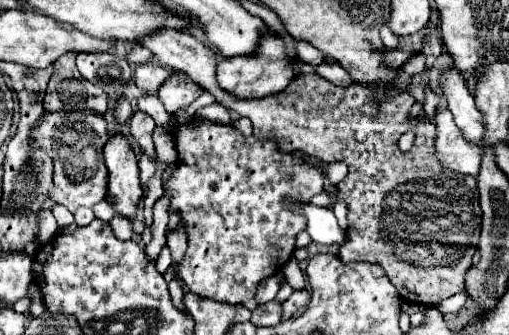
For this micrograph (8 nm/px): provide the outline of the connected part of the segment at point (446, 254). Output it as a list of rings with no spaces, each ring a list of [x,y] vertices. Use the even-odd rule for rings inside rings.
[[[162,27],[142,37],[140,45],[150,49],[160,65],[186,71],[190,79],[208,89],[220,105],[234,109],[242,117],[248,117],[254,125],[254,137],[276,141],[282,153],[286,153],[286,147],[296,147],[304,155],[316,157],[320,161],[344,161],[348,165],[348,175],[336,185],[334,193],[334,201],[344,201],[348,205],[348,237],[346,243],[340,245],[338,253],[342,261],[378,263],[386,271],[390,283],[398,289],[400,297],[420,305],[434,305],[464,289],[466,271],[472,267],[472,255],[476,253],[474,247],[478,245],[478,233],[482,229],[478,185],[474,177],[450,173],[440,167],[434,157],[436,127],[428,117],[418,117],[418,123],[408,119],[408,113],[414,105],[414,97],[410,93],[380,99],[362,85],[336,87],[320,75],[298,75],[284,91],[276,95],[258,101],[234,101],[232,97],[226,97],[226,93],[222,93],[214,81],[216,61],[212,49],[196,41],[190,33]],[[414,125],[418,125],[414,147],[408,153],[398,151],[398,137]]]

